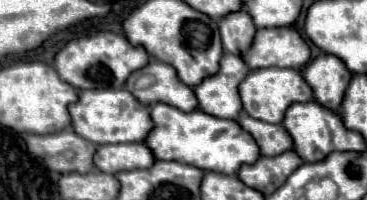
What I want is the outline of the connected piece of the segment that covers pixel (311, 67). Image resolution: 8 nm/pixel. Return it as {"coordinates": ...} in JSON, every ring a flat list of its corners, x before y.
{"coordinates":[[319,54,315,60,311,60,305,66,303,78,313,88,315,102,321,104,323,108,337,112,341,106,345,88,351,80,351,72,337,56]]}

